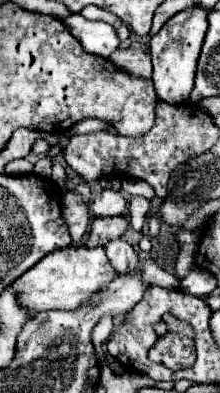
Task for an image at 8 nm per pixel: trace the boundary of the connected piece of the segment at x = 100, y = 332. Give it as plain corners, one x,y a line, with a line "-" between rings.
104,315
92,331
91,339
100,364
104,364
105,362
105,354
102,350
103,341
106,341
109,338
113,328
114,324
112,317

